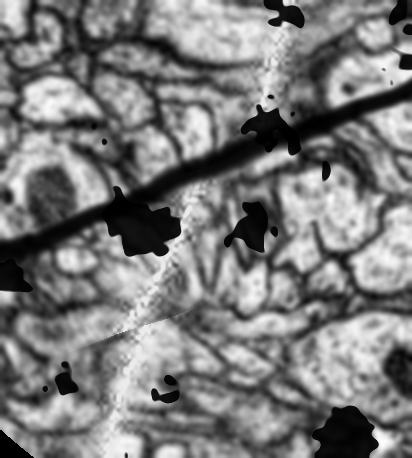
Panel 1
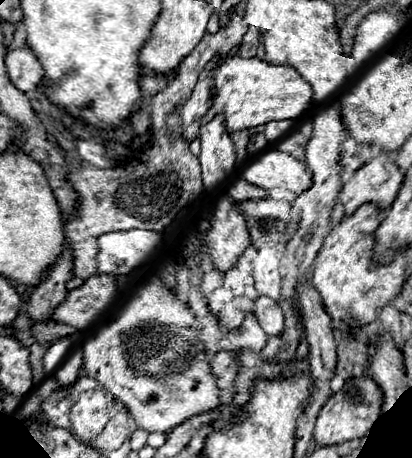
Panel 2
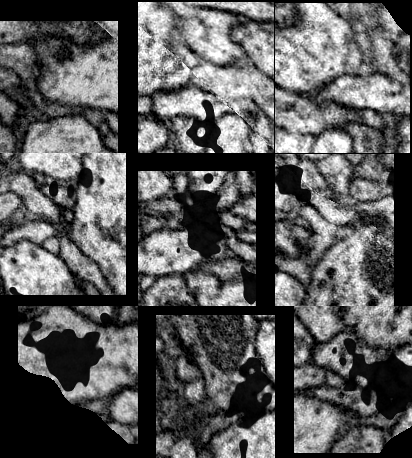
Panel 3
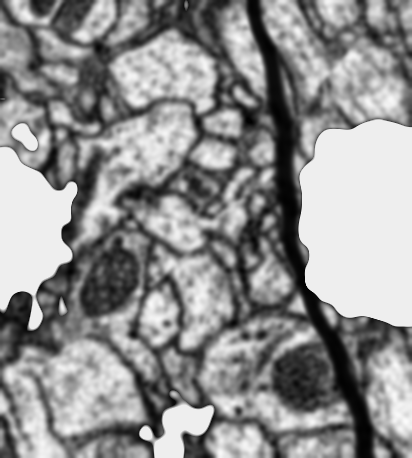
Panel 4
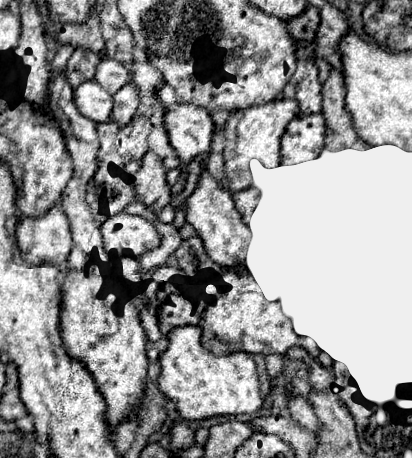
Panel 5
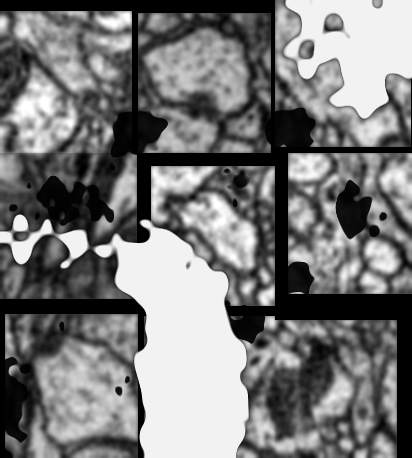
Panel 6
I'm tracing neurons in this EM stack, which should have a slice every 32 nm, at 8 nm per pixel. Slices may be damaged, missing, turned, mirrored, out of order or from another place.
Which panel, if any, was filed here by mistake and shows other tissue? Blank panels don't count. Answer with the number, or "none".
none

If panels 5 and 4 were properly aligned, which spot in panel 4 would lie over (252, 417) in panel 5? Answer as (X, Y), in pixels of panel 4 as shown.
(112, 53)

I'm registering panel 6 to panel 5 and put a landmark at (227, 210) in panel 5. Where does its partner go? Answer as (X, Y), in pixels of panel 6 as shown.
(218, 241)

